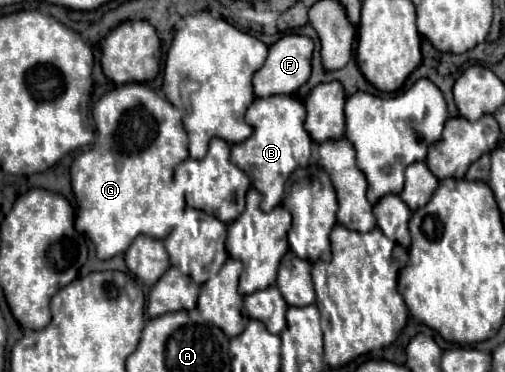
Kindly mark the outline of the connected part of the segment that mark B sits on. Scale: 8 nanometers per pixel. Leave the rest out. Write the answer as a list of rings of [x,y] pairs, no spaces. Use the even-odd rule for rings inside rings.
[[[274,95],[268,99],[254,99],[246,111],[246,123],[254,129],[252,135],[232,145],[232,161],[238,165],[250,179],[252,185],[262,193],[262,211],[270,211],[282,203],[284,185],[290,173],[298,167],[306,167],[312,153],[312,139],[304,129],[306,107],[290,95]]]

